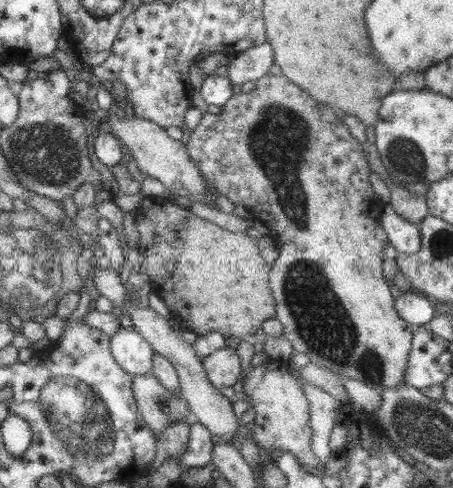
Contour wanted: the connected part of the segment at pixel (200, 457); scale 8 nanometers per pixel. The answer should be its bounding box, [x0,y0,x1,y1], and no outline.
[175,421,216,467]

